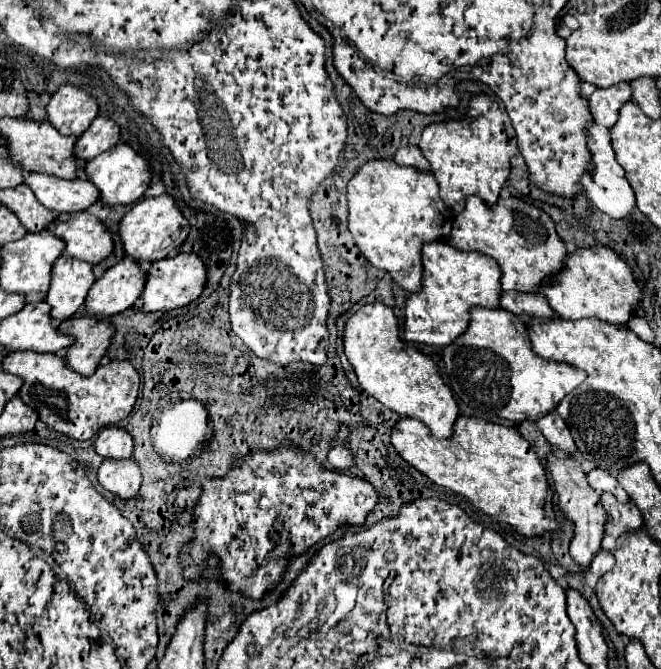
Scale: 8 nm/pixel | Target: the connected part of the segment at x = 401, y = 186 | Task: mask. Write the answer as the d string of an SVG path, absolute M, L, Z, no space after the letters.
M370 161L370 163L364 163L358 173L350 179L348 183L348 205L350 205L350 215L348 215L348 229L350 233L356 237L356 245L358 249L362 251L362 255L370 261L370 265L378 267L378 269L384 269L386 273L390 273L390 277L408 293L418 293L422 289L422 261L420 261L420 255L422 255L422 245L424 243L432 243L432 241L446 241L450 239L450 231L452 231L452 221L454 221L454 215L450 209L446 209L446 205L442 203L442 199L438 197L438 183L434 179L432 173L422 173L418 175L418 171L410 171L410 167L398 167L394 161Z

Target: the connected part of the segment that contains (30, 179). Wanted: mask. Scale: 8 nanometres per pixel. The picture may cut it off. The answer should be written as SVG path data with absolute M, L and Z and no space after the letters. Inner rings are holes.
M26 173L24 183L30 185L38 201L54 213L86 211L100 195L98 187L86 179L60 179L46 173Z

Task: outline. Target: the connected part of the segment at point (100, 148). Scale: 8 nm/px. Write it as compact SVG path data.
M98 115L88 131L78 137L74 145L74 153L82 161L90 161L100 153L112 149L120 141L120 127L116 121Z

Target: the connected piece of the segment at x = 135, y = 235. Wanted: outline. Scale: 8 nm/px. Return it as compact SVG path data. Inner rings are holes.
M162 193L158 197L142 197L140 201L134 203L134 207L124 215L120 223L120 237L124 243L124 251L128 257L136 259L138 263L160 261L176 245L184 243L188 233L190 233L190 223L182 215L174 197L168 193Z

